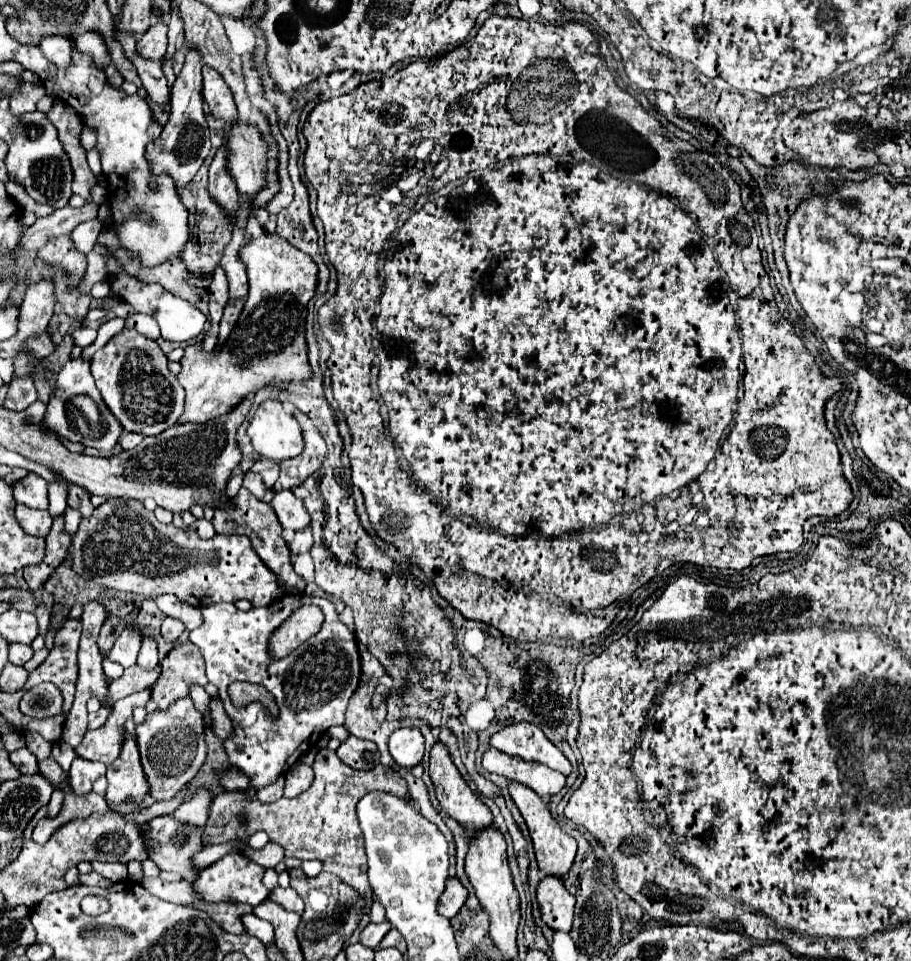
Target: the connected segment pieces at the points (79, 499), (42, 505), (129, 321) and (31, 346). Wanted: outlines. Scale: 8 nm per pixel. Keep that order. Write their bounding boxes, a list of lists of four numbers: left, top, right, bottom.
[[67,485,94,518],[13,473,47,509],[125,313,159,339],[27,333,57,357]]

